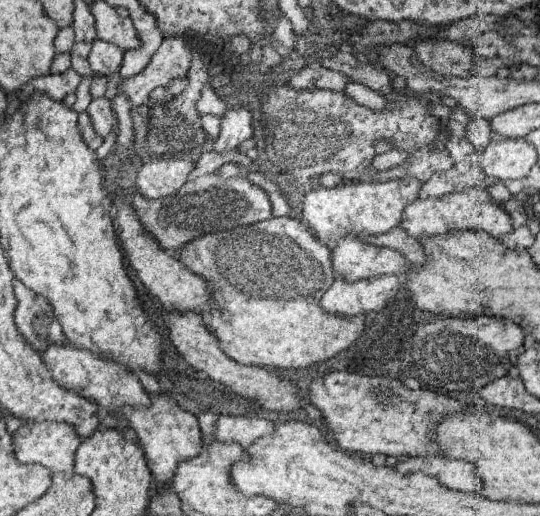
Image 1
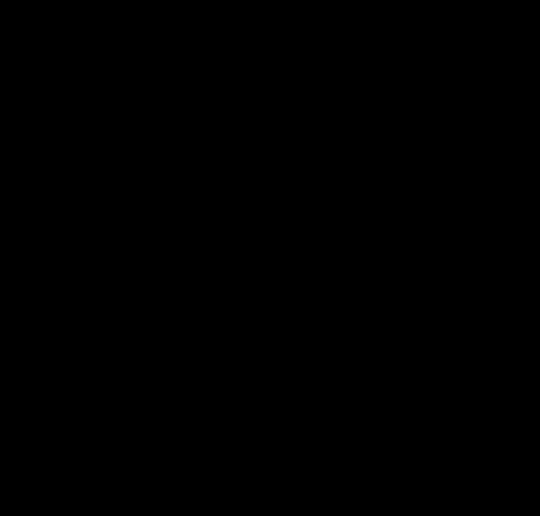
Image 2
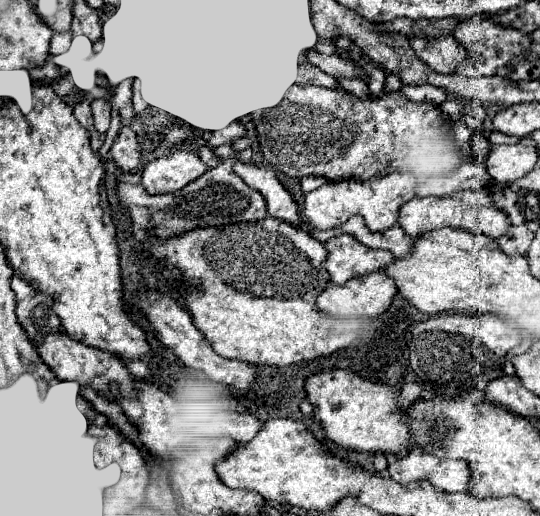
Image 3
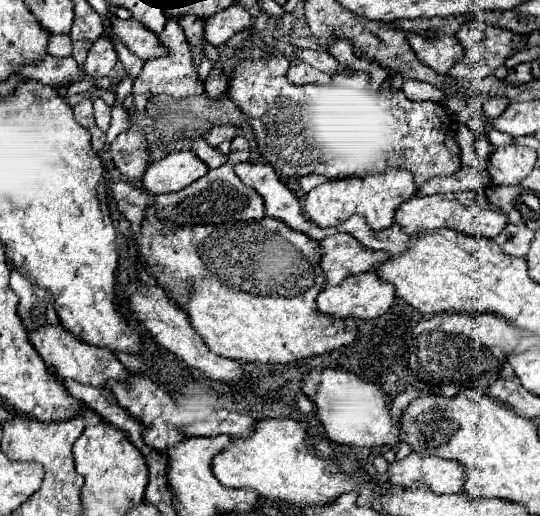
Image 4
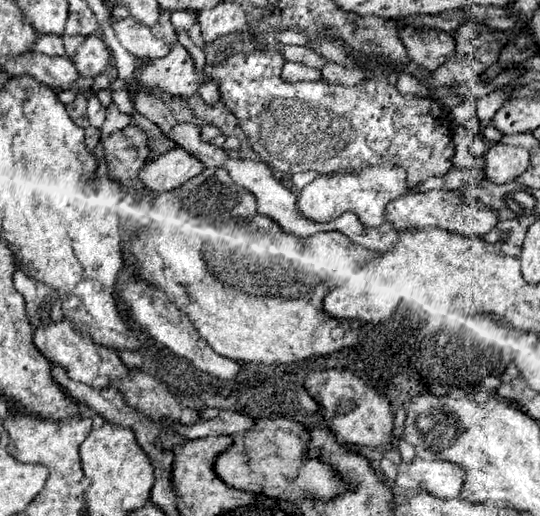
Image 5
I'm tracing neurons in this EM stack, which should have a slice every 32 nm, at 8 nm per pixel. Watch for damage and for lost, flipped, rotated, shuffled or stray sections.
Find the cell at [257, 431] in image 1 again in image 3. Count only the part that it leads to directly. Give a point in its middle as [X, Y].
[242, 428]

